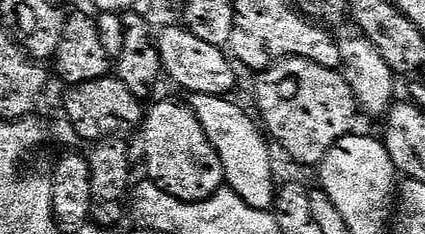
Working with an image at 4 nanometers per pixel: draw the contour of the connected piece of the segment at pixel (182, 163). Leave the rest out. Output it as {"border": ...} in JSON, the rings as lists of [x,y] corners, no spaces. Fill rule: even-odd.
{"border":[[[163,100],[160,104],[152,103],[146,113],[141,128],[143,132],[143,156],[147,159],[146,175],[159,187],[165,189],[178,200],[207,200],[224,187],[223,163],[215,147],[209,142],[195,111],[186,103],[178,104],[175,100]]]}

